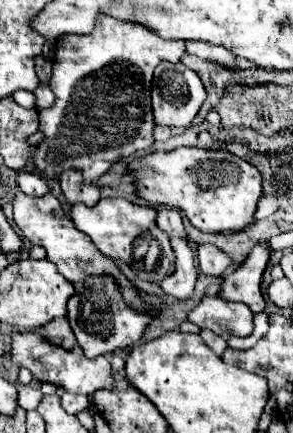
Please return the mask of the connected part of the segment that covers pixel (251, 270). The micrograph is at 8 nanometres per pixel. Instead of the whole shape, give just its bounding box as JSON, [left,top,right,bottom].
[219,243,271,313]

